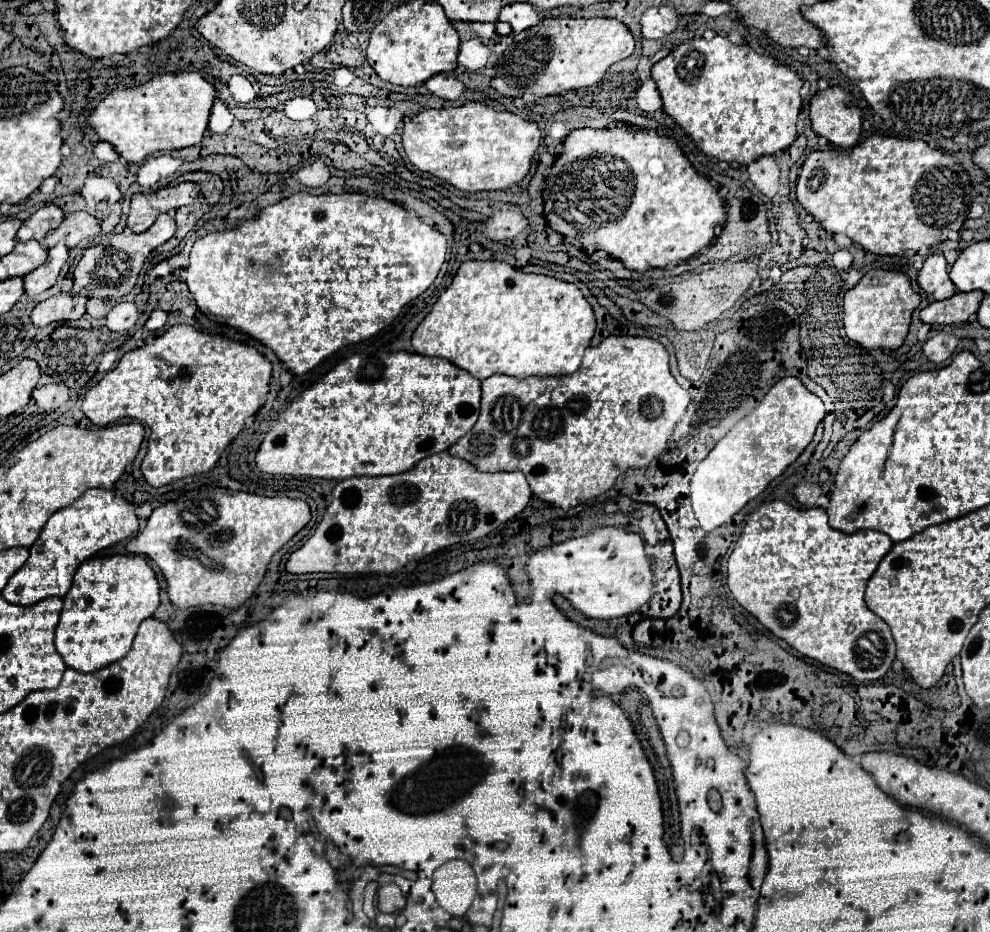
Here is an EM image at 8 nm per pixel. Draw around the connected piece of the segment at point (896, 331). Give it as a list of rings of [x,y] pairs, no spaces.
[[[868,271],[860,283],[844,295],[846,335],[864,349],[898,349],[910,327],[912,311],[920,305],[920,295],[912,289],[908,275],[900,271]]]

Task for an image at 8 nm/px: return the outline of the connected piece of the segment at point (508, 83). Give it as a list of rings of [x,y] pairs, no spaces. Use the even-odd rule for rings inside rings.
[[[546,17],[540,25],[512,37],[512,43],[498,57],[496,75],[492,77],[490,87],[504,97],[522,99],[524,105],[532,105],[538,99],[558,95],[560,91],[596,85],[612,63],[622,61],[632,53],[634,37],[618,19]]]

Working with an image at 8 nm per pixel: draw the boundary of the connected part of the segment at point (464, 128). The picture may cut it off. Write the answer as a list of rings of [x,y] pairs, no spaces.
[[[476,101],[462,107],[426,109],[406,119],[402,129],[402,147],[410,163],[466,193],[508,189],[520,183],[530,169],[538,145],[540,129],[536,123],[508,111],[494,111]]]

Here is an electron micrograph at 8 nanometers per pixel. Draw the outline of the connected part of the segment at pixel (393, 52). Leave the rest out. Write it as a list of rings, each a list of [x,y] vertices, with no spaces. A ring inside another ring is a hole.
[[[410,1],[392,9],[370,33],[368,63],[372,69],[394,85],[414,87],[438,73],[456,69],[460,39],[444,9],[436,1]]]

